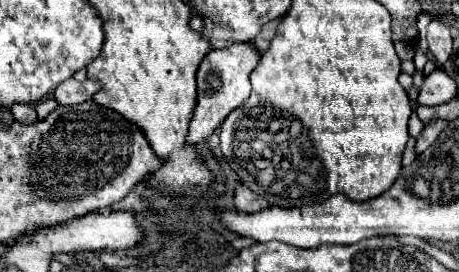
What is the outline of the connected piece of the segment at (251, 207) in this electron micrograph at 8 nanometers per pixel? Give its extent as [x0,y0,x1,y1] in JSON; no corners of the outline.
[235,185,271,213]

